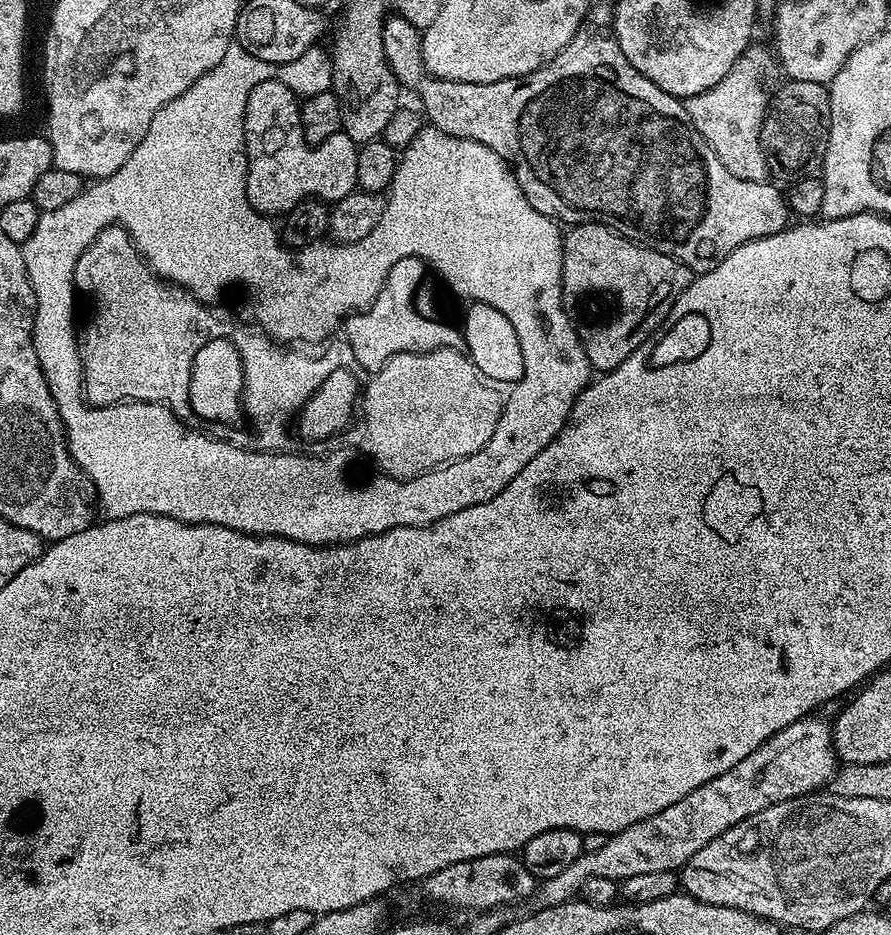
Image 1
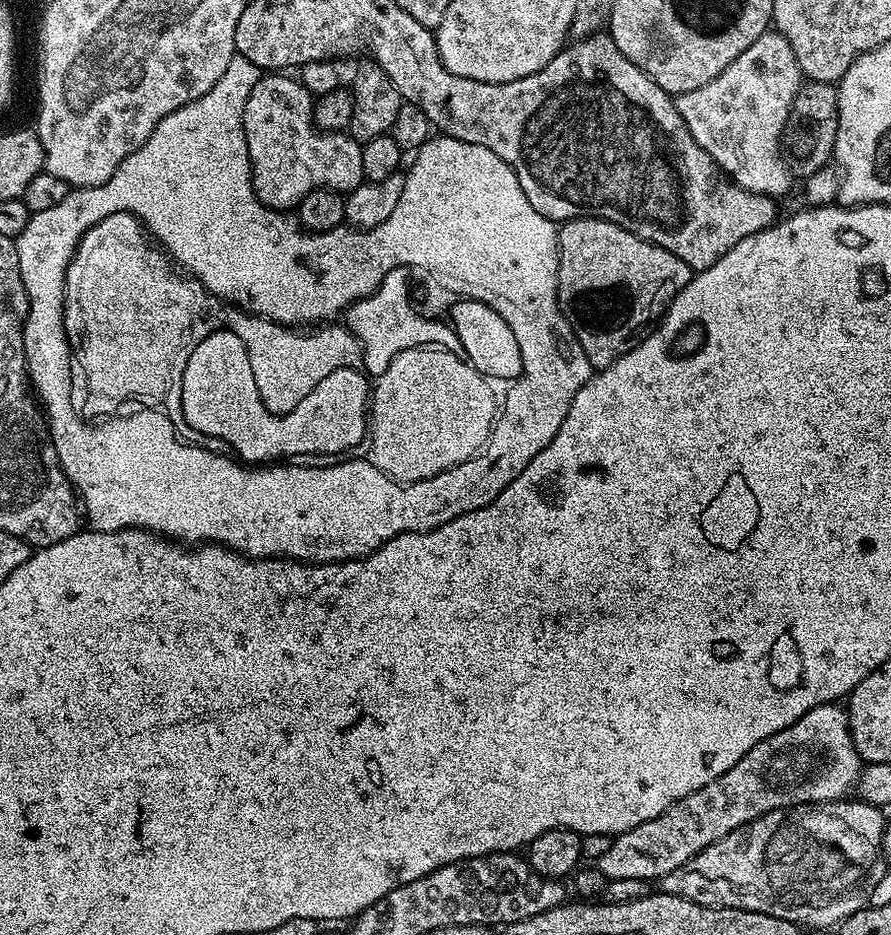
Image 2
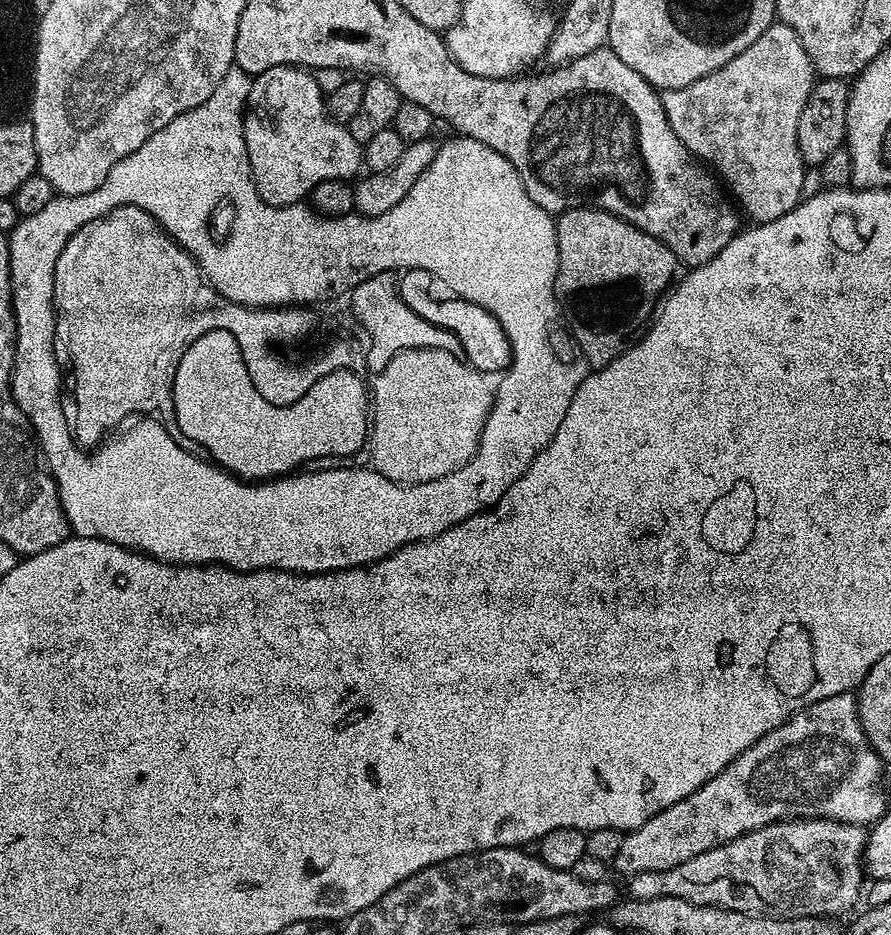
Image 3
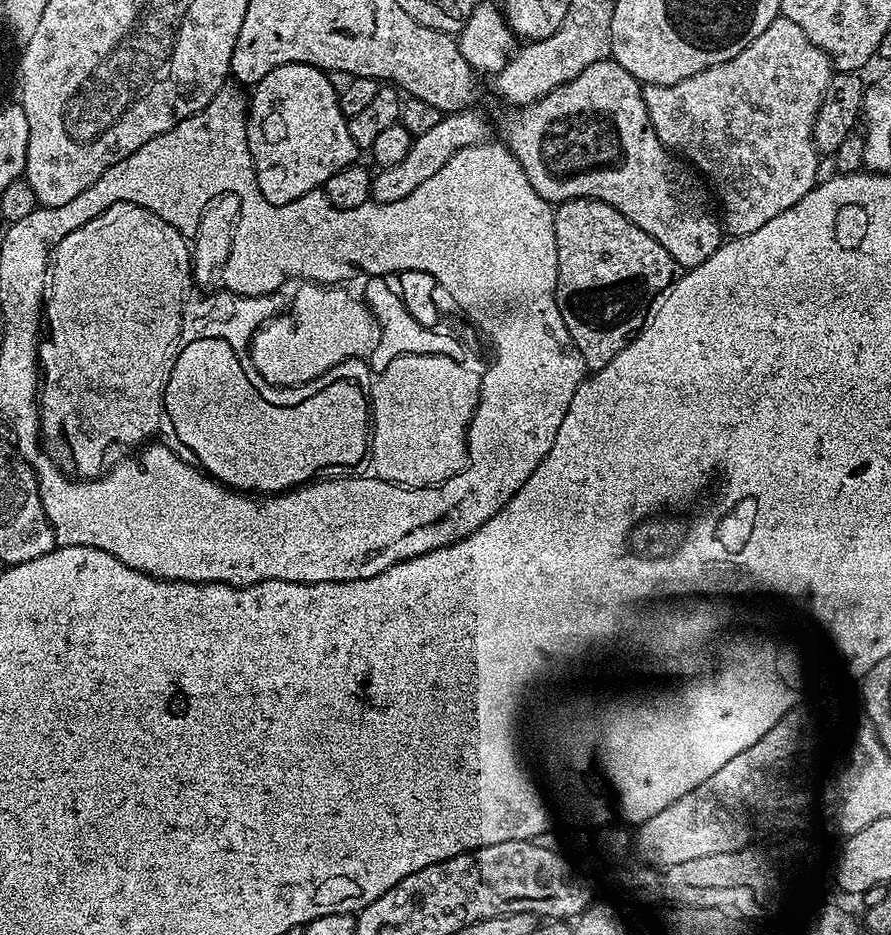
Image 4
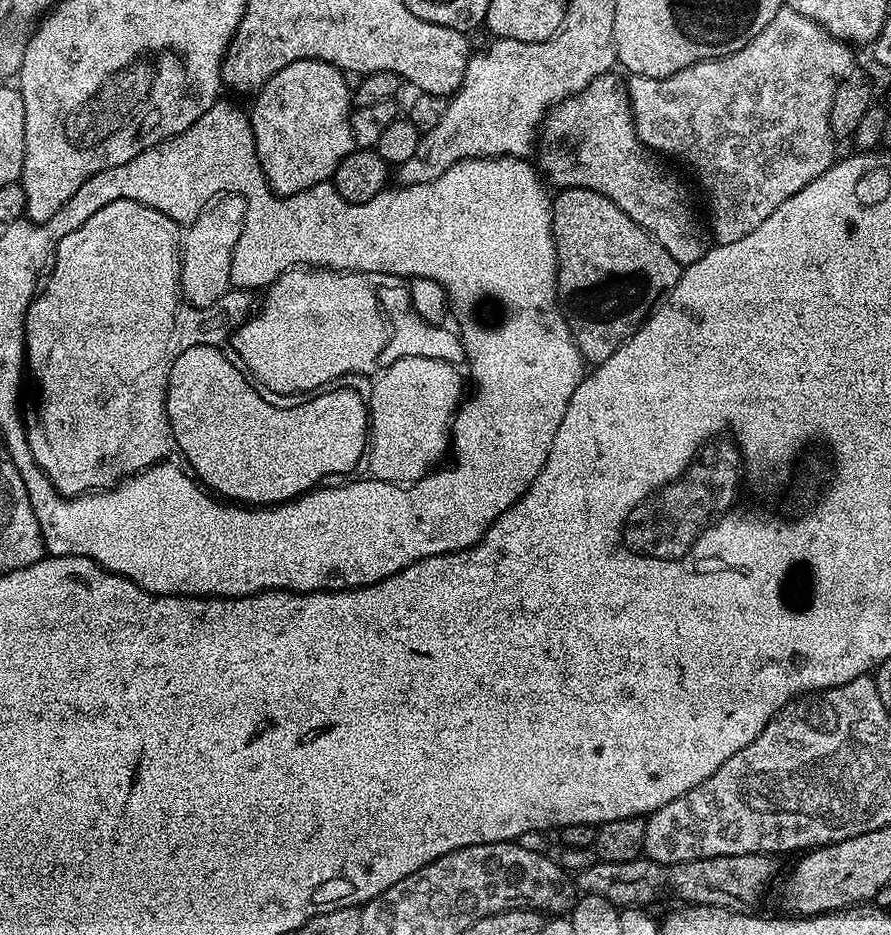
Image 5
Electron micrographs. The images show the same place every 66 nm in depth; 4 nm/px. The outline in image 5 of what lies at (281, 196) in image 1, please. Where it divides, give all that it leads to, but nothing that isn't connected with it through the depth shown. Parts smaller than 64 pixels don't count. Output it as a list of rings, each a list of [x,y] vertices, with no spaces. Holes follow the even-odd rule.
[[[299,60],[290,62],[278,74],[274,74],[255,93],[256,100],[250,107],[250,123],[256,157],[264,171],[268,187],[278,196],[293,196],[310,190],[310,186],[329,183],[340,163],[356,148],[356,139],[352,137],[352,117],[354,100],[344,82],[344,73],[321,60]]]

